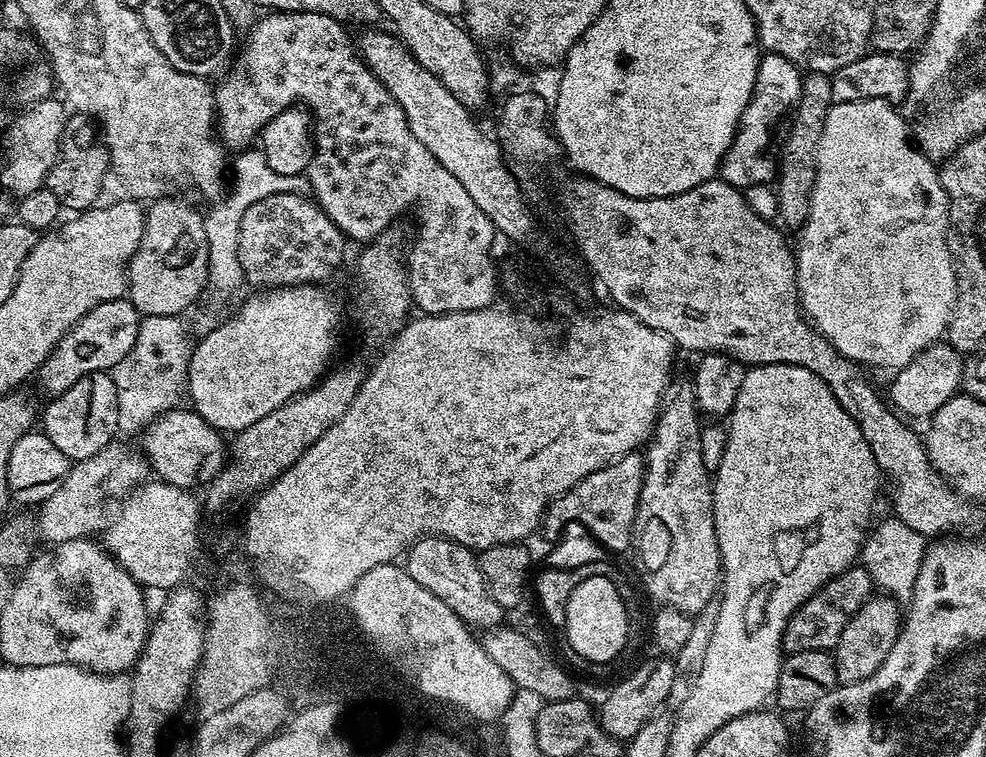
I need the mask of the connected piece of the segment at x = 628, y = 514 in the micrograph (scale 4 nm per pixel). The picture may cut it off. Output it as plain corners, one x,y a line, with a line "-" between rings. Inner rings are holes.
639,451
626,454
602,470
582,478
568,492
548,505
542,521
543,531
556,538
570,523
580,523
604,545
609,553
624,552
633,547
636,511
640,501
640,491
644,485
644,458

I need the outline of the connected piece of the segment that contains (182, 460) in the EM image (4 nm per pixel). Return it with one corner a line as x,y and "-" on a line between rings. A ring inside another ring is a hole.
184,406
173,408
171,412
157,417
143,429
140,438
138,448
146,457
151,471
155,475
157,472
160,475
157,477
163,483
173,484
185,490
195,489
194,486
203,472
208,472
209,477
216,476
226,462
225,437
211,428
195,410

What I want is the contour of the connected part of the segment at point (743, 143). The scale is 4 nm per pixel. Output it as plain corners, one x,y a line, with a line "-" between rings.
769,52
761,55
752,97
744,113
740,115
736,136
728,147
724,161
720,163
719,179
741,190
749,190
755,184
771,185
775,181
778,164
773,157
772,160
768,157
768,123
780,120
784,115
785,119
795,109
800,101
803,81
801,69
794,62
782,58
782,54

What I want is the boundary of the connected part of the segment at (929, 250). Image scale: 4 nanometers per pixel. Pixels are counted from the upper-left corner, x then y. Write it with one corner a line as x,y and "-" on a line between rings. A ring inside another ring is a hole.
859,100
858,102
846,102
845,104
833,103
832,108
826,114
826,122
822,126
820,144
816,147
816,181
814,182
814,190
812,191
808,221
795,233
796,244
794,240
794,255
796,258
796,294
800,298
800,310
804,313
808,323
811,324
821,336
824,336
827,340
832,342
834,350
838,350
838,354
850,358
854,363
867,366
869,369
872,367
899,370
907,366
907,364
915,359
920,352
926,350
931,344
939,341
941,337
947,333
948,325
952,323
952,311
956,305
956,271
952,265
952,251
948,249
948,199
946,198
946,190
940,181
937,165
923,156
910,135
910,129
903,115
901,115
897,109
895,112
892,108
895,107
887,100

